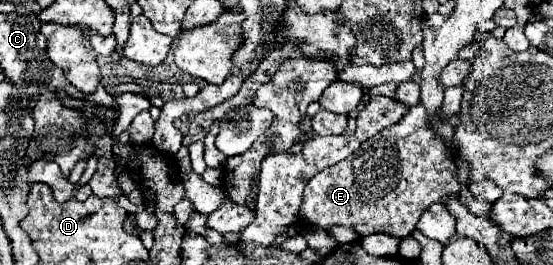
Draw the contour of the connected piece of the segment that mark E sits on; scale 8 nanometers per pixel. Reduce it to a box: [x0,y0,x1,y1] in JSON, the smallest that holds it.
[299,104,461,238]

